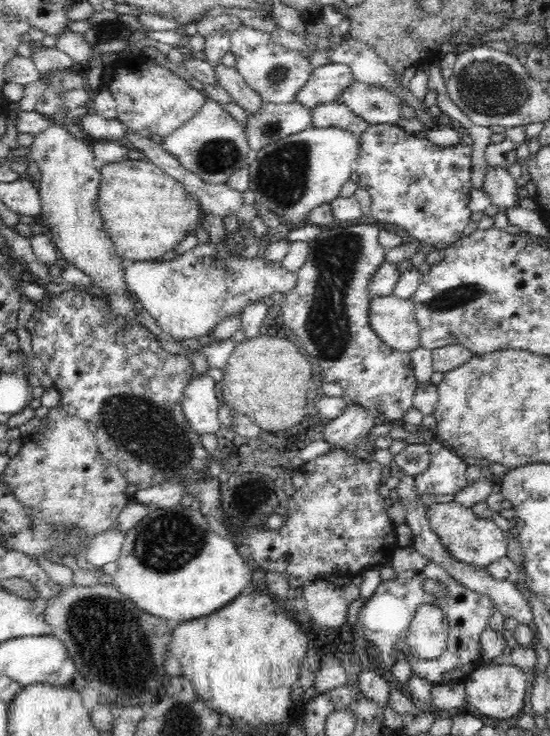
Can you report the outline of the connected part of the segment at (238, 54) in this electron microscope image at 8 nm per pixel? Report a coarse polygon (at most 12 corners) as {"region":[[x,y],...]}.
{"region":[[244,24],[235,69],[263,102],[294,102],[314,72],[301,52]]}

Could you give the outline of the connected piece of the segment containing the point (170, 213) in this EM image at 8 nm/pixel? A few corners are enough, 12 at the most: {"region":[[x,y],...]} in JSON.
{"region":[[145,160],[100,168],[102,224],[126,264],[196,230],[201,205]]}

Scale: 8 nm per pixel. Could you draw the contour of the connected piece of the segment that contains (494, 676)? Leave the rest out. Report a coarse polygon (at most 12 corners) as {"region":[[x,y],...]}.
{"region":[[483,664],[465,681],[466,702],[487,720],[519,718],[530,674]]}

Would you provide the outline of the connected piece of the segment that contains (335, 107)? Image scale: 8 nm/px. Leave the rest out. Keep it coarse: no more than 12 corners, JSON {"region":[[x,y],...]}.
{"region":[[338,101],[312,108],[316,128],[343,128],[356,136],[370,126]]}

